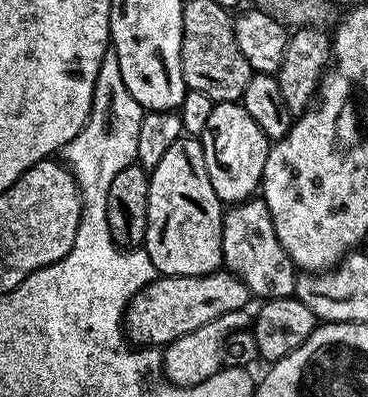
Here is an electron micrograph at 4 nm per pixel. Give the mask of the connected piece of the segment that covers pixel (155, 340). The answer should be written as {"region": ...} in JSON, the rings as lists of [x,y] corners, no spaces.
{"region":[[[229,270],[203,276],[159,275],[130,299],[124,317],[126,339],[135,346],[165,346],[224,314],[243,311],[251,300],[244,282]]]}

